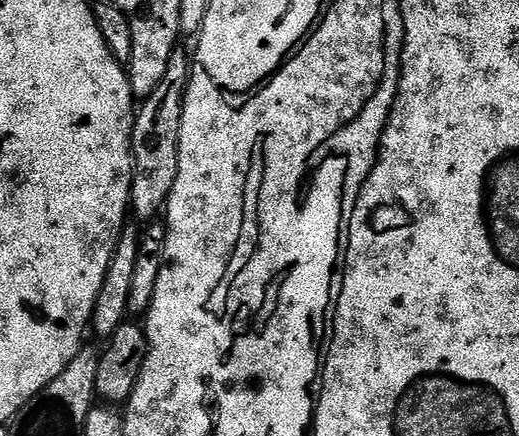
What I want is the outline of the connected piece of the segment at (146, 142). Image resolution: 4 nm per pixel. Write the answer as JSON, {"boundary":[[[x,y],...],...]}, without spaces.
{"boundary":[[[175,52],[168,60],[168,72],[160,80],[156,92],[137,107],[134,115],[134,179],[130,193],[130,210],[138,218],[154,218],[163,213],[170,199],[172,184],[176,184],[178,171],[178,145],[186,84],[190,80],[192,62],[182,52]]]}

